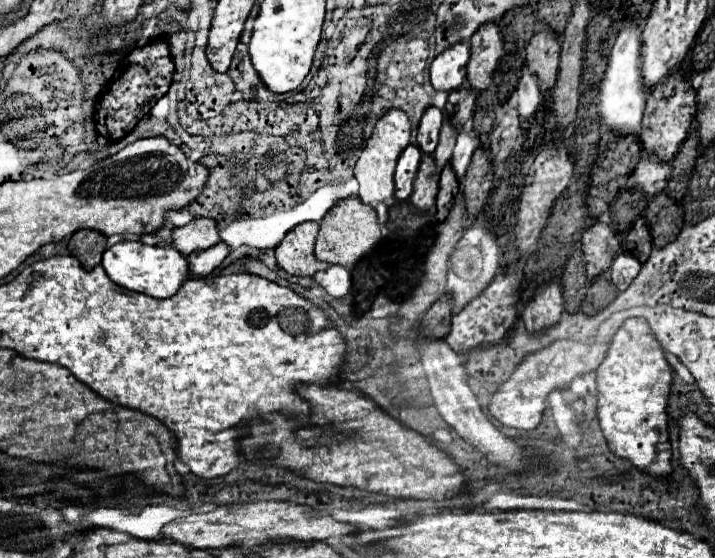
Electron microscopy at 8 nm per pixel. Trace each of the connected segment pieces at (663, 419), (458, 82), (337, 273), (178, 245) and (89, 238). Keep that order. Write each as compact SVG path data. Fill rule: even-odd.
M630 318L616 332L610 350L596 370L598 420L608 448L650 476L672 474L672 446L668 438L668 396L672 368L662 346L644 318Z
M456 44L434 58L430 66L430 82L434 90L452 92L462 88L466 80L466 62L470 58L468 44Z
M328 266L322 272L314 274L318 286L322 286L332 298L344 298L352 290L350 272L342 266Z
M194 218L186 226L174 228L172 240L174 240L174 248L184 256L190 256L192 252L208 250L220 242L218 224L212 218Z
M78 230L68 242L68 250L82 262L86 270L92 270L102 262L106 238L98 230Z

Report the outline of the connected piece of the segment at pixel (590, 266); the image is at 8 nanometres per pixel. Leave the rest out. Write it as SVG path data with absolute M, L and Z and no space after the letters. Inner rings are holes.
M594 222L582 236L582 252L586 260L586 276L594 280L612 266L614 256L620 252L620 238L610 226Z

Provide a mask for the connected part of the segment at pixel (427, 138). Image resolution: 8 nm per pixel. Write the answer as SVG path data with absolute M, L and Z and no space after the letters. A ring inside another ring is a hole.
M428 108L422 116L422 122L418 126L418 148L424 154L432 154L436 150L438 144L438 134L440 134L440 126L442 126L442 112L438 108Z

